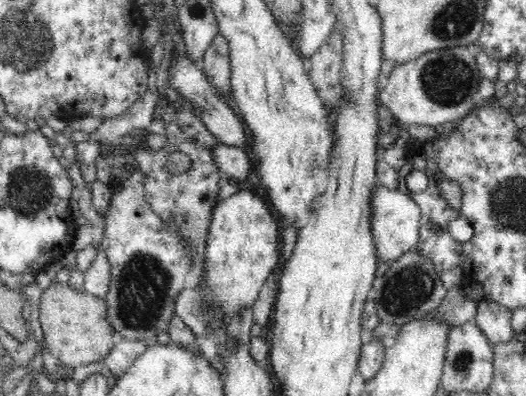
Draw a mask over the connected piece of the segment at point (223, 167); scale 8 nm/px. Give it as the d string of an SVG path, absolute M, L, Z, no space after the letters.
M217 144L217 148L213 150L213 159L221 173L233 181L247 179L255 171L251 158L241 147Z

